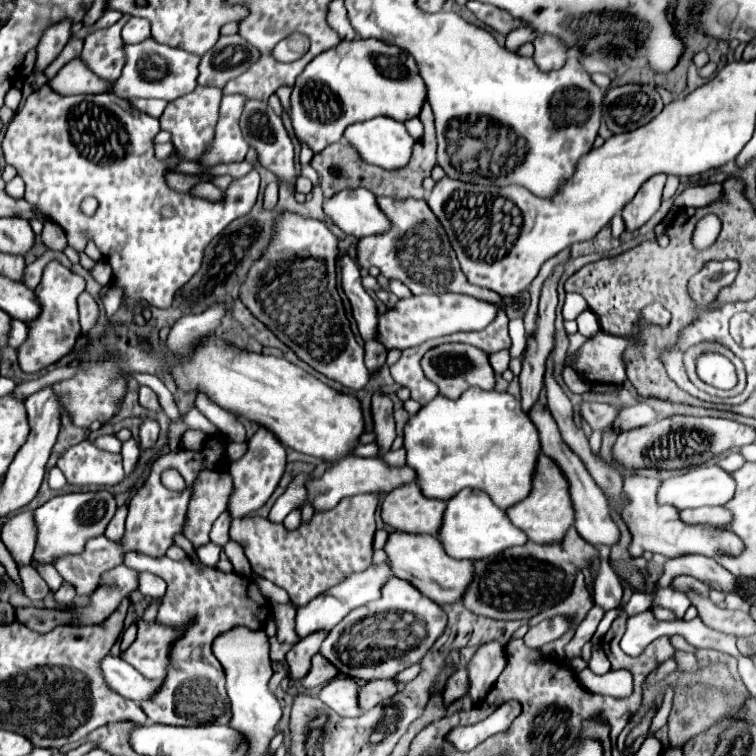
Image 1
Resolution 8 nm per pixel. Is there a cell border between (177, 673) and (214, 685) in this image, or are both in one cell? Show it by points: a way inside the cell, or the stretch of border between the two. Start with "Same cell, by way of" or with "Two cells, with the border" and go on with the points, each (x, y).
Same cell, by way of (196, 677)

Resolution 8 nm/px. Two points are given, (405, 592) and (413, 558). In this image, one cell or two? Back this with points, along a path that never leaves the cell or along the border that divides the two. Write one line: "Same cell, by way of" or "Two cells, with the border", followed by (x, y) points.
Two cells, with the border (394, 577), (409, 580), (424, 596), (429, 596), (436, 604), (442, 607)

